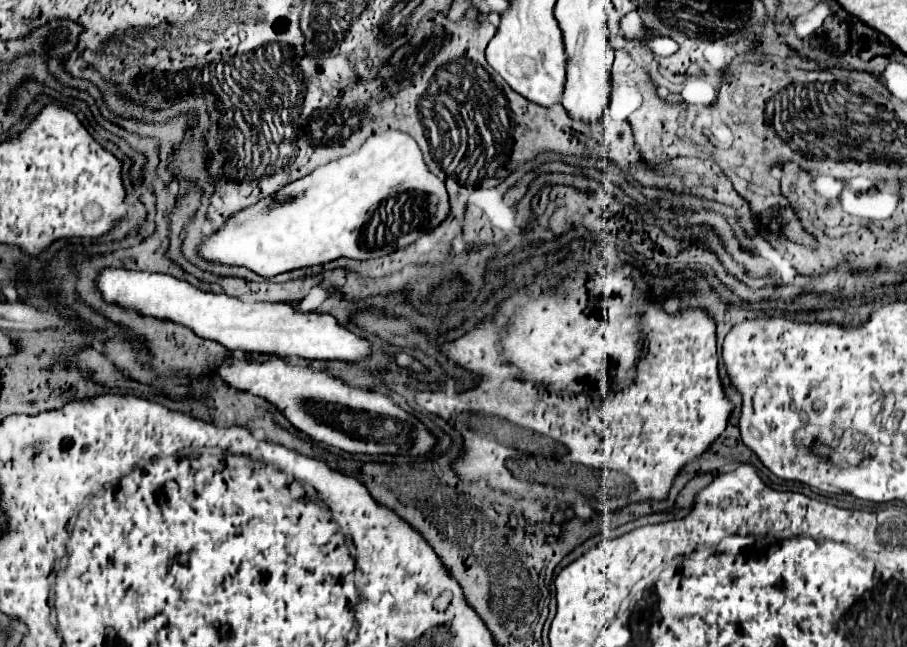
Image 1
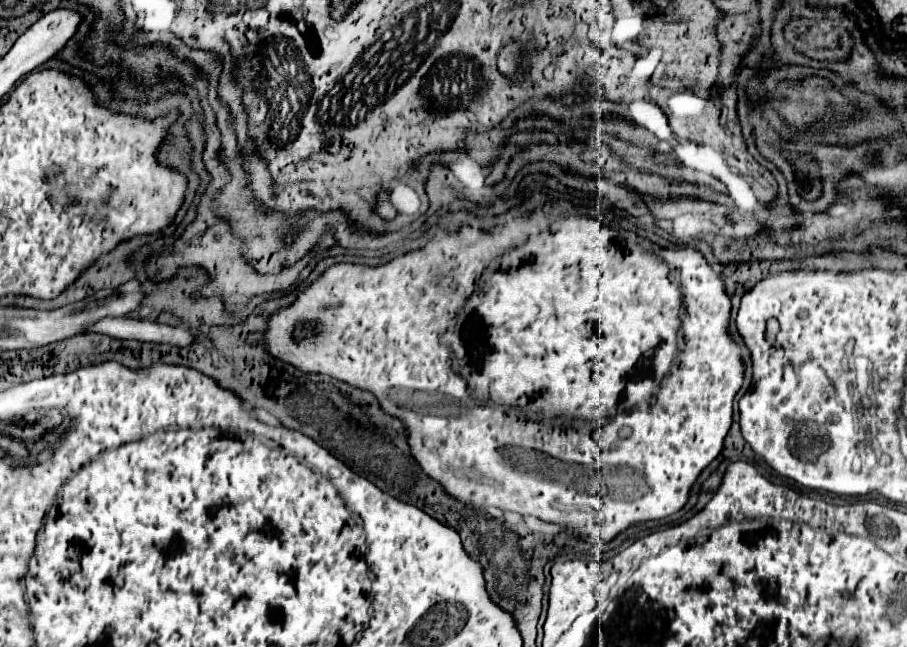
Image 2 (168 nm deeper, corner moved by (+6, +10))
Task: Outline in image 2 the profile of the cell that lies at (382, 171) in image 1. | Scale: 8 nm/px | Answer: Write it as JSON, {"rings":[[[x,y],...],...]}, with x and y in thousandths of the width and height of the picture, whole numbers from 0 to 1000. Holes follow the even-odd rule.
{"rings":[[[418,297],[418,303],[416,303],[416,318],[413,318],[413,325],[422,334],[422,337],[433,337],[436,334],[436,321],[433,321],[433,315],[431,315],[431,309],[429,309],[429,300],[427,297]]]}

